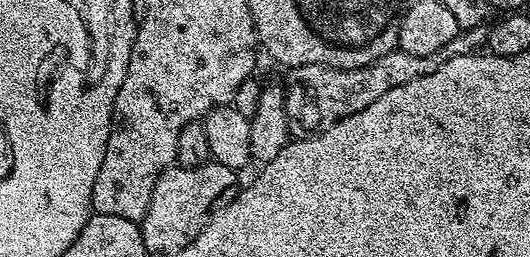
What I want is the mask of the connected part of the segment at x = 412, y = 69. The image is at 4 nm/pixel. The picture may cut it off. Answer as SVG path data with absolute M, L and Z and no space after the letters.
M487 23L463 29L454 39L446 42L446 46L442 46L440 52L429 56L406 54L397 50L378 58L373 64L354 70L342 70L317 64L307 64L301 68L291 69L287 73L288 84L286 83L284 88L289 137L305 140L330 130L330 126L342 122L342 118L350 118L350 114L358 114L358 110L366 110L366 106L370 106L370 102L375 102L377 98L382 98L386 90L394 90L394 86L406 86L406 82L414 82L414 78L434 74L434 70L450 62L450 58L479 53L487 45L488 30Z

